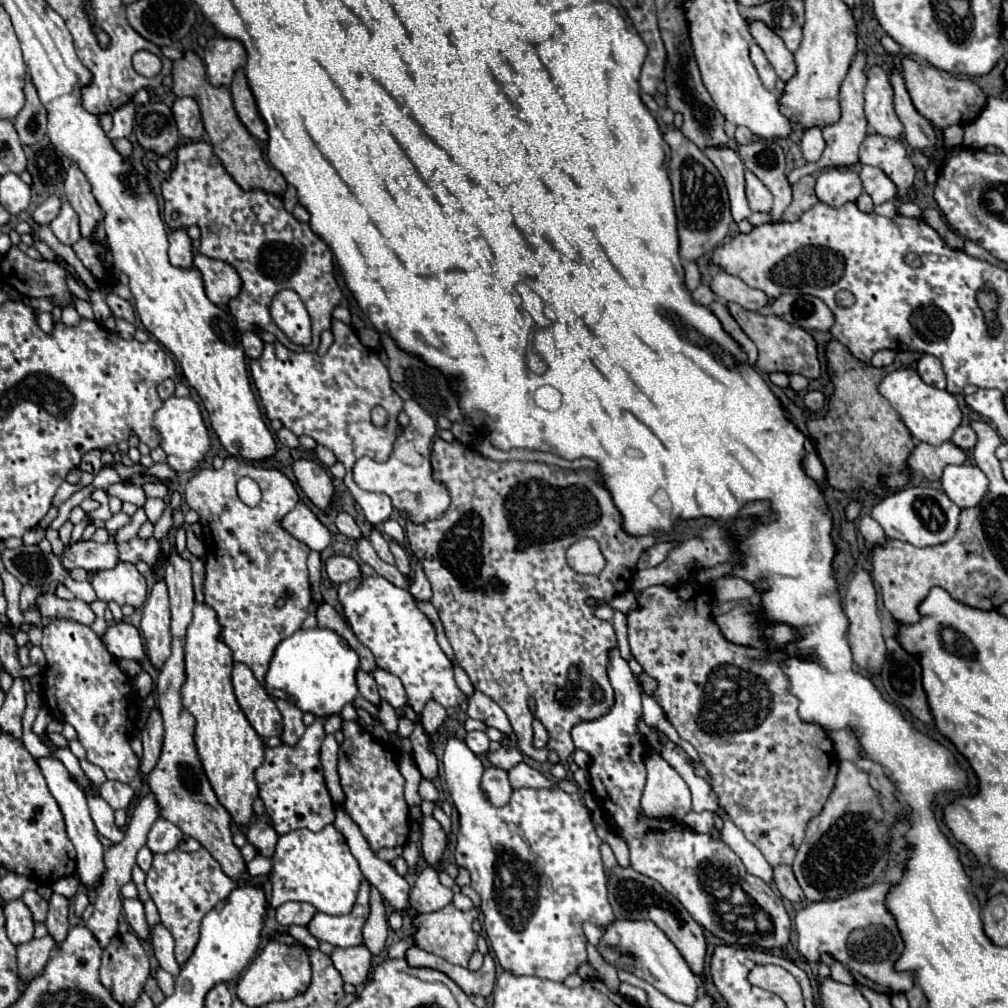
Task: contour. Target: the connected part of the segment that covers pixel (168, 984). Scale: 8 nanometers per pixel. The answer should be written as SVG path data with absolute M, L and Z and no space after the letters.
M157 968L157 970L155 970L155 978L157 978L157 982L159 982L159 988L163 990L163 994L165 994L165 996L169 996L169 994L173 992L175 978L173 978L169 972L165 972L163 968Z

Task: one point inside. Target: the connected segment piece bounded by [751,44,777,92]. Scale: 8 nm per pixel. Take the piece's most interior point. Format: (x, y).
(766, 73)

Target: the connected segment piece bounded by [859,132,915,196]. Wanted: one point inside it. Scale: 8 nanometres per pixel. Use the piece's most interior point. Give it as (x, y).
(890, 155)

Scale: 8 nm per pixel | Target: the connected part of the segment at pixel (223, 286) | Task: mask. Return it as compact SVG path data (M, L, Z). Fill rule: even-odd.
M197 254L193 258L193 264L201 270L205 280L205 292L213 304L227 306L227 302L241 292L241 278L231 264L207 258L203 254Z

